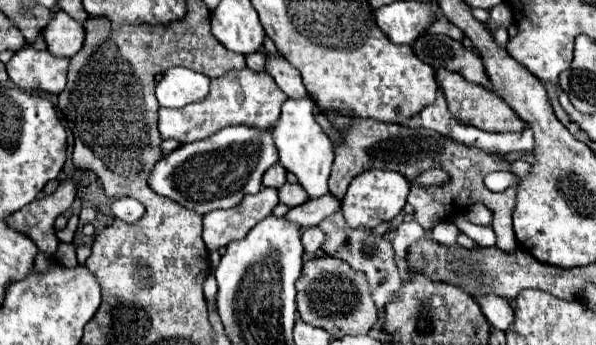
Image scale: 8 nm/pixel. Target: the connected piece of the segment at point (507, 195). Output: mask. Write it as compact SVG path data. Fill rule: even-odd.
M352 119L352 125L338 129L342 133L342 143L334 145L334 163L328 181L328 189L334 197L342 199L350 181L368 169L390 169L398 171L410 181L408 203L414 207L414 217L422 227L432 229L434 217L452 217L472 203L484 203L492 211L492 229L496 233L496 247L500 251L512 253L518 249L518 241L512 229L512 211L516 205L516 187L510 187L502 193L492 193L484 187L486 173L492 171L510 171L510 163L502 161L496 155L486 155L474 147L464 147L450 141L448 137L436 135L428 129L410 129L396 123L380 123L372 119ZM428 169L442 169L448 173L450 181L444 185L418 185L416 177Z

